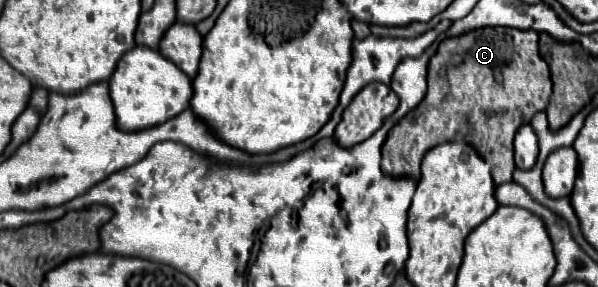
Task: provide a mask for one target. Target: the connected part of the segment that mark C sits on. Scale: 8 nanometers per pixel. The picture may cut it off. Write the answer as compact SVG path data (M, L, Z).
M485 27L471 31L461 37L445 39L437 47L437 53L429 61L427 69L427 95L425 99L409 111L387 135L381 153L381 171L389 177L409 177L413 181L419 179L419 165L427 151L441 143L457 143L463 141L481 155L481 159L489 165L491 177L495 185L503 185L511 181L515 171L513 163L513 137L519 127L527 125L537 111L543 111L549 103L551 95L551 79L547 65L539 59L539 37L535 31L519 31L509 27Z

